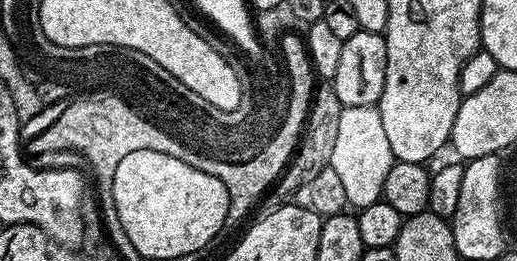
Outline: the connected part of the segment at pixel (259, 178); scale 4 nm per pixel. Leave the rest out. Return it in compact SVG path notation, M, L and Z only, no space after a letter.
M298 34L286 35L280 41L280 49L282 51L282 62L290 66L294 73L294 105L290 106L290 121L286 121L286 135L290 137L282 137L282 141L278 141L278 145L269 145L261 154L257 154L247 161L220 161L212 156L194 151L191 146L186 145L182 150L181 160L188 163L190 167L194 167L198 171L208 175L213 175L224 183L225 190L228 191L229 207L228 213L234 213L234 217L247 216L252 205L263 195L263 197L273 188L275 181L281 177L286 166L294 155L301 140L302 134L305 132L307 115L310 111L310 105L313 101L313 95L316 88L316 77L313 72L313 65L310 62L309 53L306 50L305 40Z

